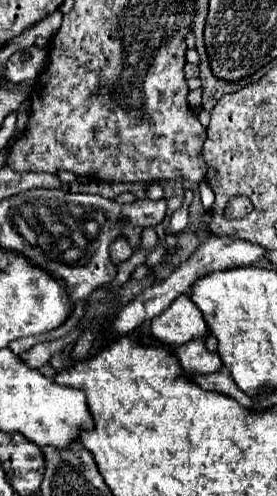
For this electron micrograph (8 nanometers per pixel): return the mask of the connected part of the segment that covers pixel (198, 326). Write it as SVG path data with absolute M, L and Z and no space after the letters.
M182 294L150 322L150 332L164 344L180 346L206 336L208 328L198 306L186 294Z

